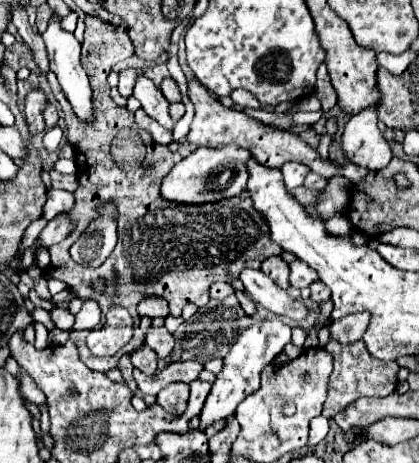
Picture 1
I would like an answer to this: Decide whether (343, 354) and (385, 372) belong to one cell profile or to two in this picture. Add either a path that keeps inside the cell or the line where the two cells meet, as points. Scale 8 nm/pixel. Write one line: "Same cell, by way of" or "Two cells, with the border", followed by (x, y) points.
Same cell, by way of (344, 355)

